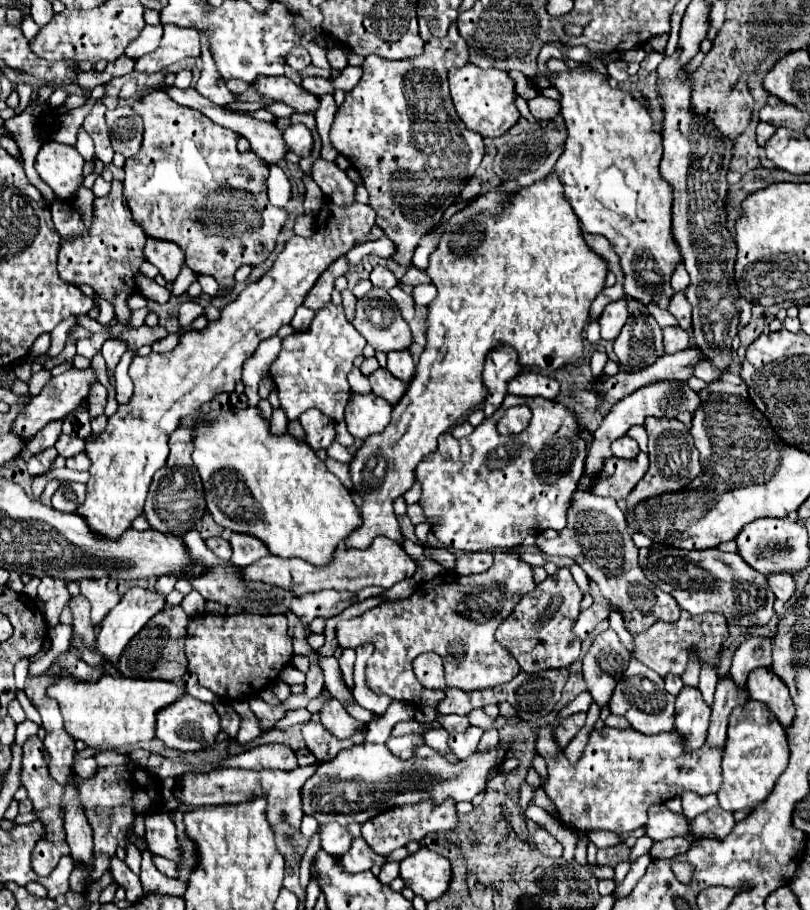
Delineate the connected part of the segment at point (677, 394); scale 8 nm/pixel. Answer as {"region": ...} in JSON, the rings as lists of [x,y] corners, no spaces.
{"region":[[[656,382],[642,386],[634,394],[622,398],[612,406],[612,410],[604,416],[600,428],[594,432],[594,440],[588,448],[588,458],[586,458],[586,468],[582,474],[582,480],[578,482],[578,488],[574,492],[590,492],[590,484],[594,484],[594,476],[602,470],[602,460],[610,456],[610,444],[624,436],[634,424],[644,424],[646,416],[666,416],[666,418],[676,418],[678,412],[694,412],[698,408],[698,394],[686,386],[686,382]]]}

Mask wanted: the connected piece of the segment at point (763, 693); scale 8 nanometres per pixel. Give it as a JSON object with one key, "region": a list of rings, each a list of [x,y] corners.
{"region":[[[756,668],[754,672],[750,672],[746,686],[750,690],[750,698],[768,704],[768,708],[774,712],[784,728],[792,724],[794,704],[790,692],[770,668]]]}

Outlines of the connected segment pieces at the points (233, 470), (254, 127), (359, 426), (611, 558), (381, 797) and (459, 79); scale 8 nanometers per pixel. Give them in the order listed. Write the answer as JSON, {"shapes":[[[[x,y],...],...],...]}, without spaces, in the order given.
{"shapes":[[[[248,406],[238,412],[212,410],[204,414],[204,420],[192,426],[192,432],[192,460],[204,484],[208,510],[226,530],[258,536],[276,556],[300,556],[312,564],[326,564],[332,558],[334,548],[362,524],[360,510],[354,504],[350,490],[328,472],[326,464],[306,442],[300,442],[290,434],[272,434],[270,422],[262,416],[258,406]]],[[[168,86],[168,88],[164,88],[164,92],[166,92],[170,98],[174,98],[178,104],[184,104],[184,106],[196,108],[196,110],[200,110],[202,114],[206,114],[210,120],[218,122],[220,126],[232,128],[234,132],[238,132],[238,134],[242,134],[244,138],[248,138],[248,140],[250,140],[250,146],[252,146],[252,152],[254,152],[258,158],[266,160],[268,164],[276,164],[276,162],[280,162],[280,160],[284,158],[286,146],[284,146],[284,140],[282,140],[282,132],[280,132],[272,122],[262,122],[262,120],[246,118],[246,116],[234,114],[234,112],[226,112],[222,106],[216,106],[216,104],[212,104],[210,100],[202,98],[194,88],[186,88],[186,90],[182,90],[182,88],[176,88],[176,86]]],[[[374,392],[368,394],[352,394],[346,406],[346,424],[354,438],[364,440],[370,434],[382,432],[390,422],[392,406],[386,404]]],[[[594,494],[572,496],[566,528],[562,528],[554,540],[538,536],[536,544],[546,554],[564,554],[580,564],[586,576],[600,586],[602,596],[620,608],[624,626],[632,636],[648,630],[654,622],[676,622],[680,618],[680,608],[674,604],[674,598],[670,594],[654,594],[654,584],[646,580],[640,570],[638,548],[630,538],[624,510],[614,498],[600,498]]],[[[358,744],[356,748],[348,748],[338,752],[338,756],[330,762],[324,762],[324,768],[318,768],[312,776],[312,794],[310,796],[302,796],[302,810],[308,816],[314,816],[320,824],[330,824],[336,822],[340,826],[348,826],[352,822],[356,824],[364,824],[366,820],[370,820],[372,816],[380,814],[386,808],[392,806],[400,806],[400,804],[414,804],[420,802],[424,798],[432,798],[434,802],[442,802],[446,798],[452,798],[456,802],[460,800],[472,800],[488,782],[488,772],[494,770],[500,762],[504,760],[504,746],[496,746],[496,750],[492,750],[490,754],[472,754],[466,760],[460,760],[458,764],[450,764],[446,762],[442,756],[434,756],[434,758],[416,758],[412,756],[410,760],[402,760],[390,754],[390,750],[386,748],[386,744]]],[[[466,64],[454,70],[452,74],[448,74],[448,82],[450,82],[450,96],[456,106],[456,112],[468,130],[478,132],[484,138],[486,136],[496,138],[518,122],[520,112],[514,104],[514,82],[506,72],[496,68],[482,70],[474,64]]]]}

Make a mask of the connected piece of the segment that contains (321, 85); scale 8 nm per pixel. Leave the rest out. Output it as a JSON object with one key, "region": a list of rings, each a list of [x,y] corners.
{"region":[[[304,78],[302,80],[302,88],[304,90],[308,90],[308,92],[312,92],[314,96],[322,96],[322,94],[326,94],[326,92],[334,92],[334,88],[330,86],[330,82],[326,80],[326,78]]]}

